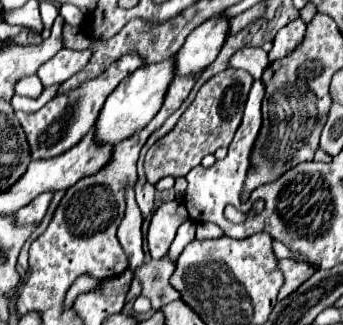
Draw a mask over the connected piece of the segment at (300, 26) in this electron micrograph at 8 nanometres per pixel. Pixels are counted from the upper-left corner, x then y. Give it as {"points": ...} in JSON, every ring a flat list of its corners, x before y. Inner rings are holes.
{"points":[[296,18,290,24,286,24,284,28,280,28,272,42,272,50,268,52,268,60,274,62,294,52,304,42,304,34,306,34,306,24,302,18]]}

